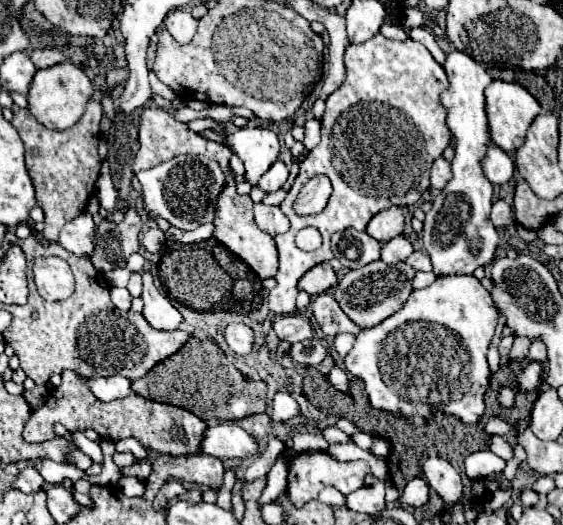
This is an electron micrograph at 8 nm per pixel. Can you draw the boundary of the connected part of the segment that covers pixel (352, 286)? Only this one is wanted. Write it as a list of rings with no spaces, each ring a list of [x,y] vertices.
[[[383,261],[369,263],[361,269],[349,271],[347,275],[341,277],[341,281],[335,285],[337,303],[347,313],[347,317],[351,321],[355,321],[359,327],[363,327],[363,329],[373,327],[373,325],[381,323],[383,319],[387,319],[389,315],[393,315],[395,311],[399,311],[399,307],[411,295],[413,277],[415,277],[415,269],[409,267],[407,263],[395,263],[395,265],[387,265]]]

